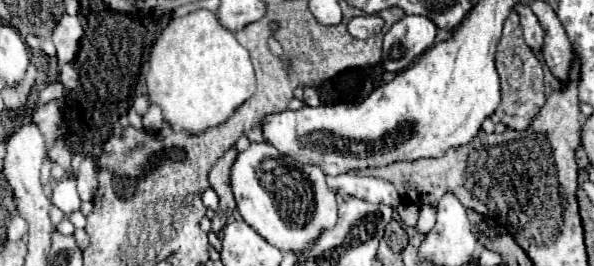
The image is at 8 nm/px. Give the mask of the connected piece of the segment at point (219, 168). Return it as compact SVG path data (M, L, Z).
M237 148L227 150L227 152L219 158L219 162L213 166L211 174L209 174L209 184L211 184L211 188L217 192L217 196L219 196L219 200L221 200L221 206L219 206L219 210L215 212L213 220L211 220L211 222L213 222L211 230L213 230L215 234L221 232L221 228L223 228L225 222L227 222L227 218L229 218L231 212L235 210L235 198L233 198L231 184L229 184L229 170L231 170L231 166L233 166L237 154L239 154Z

